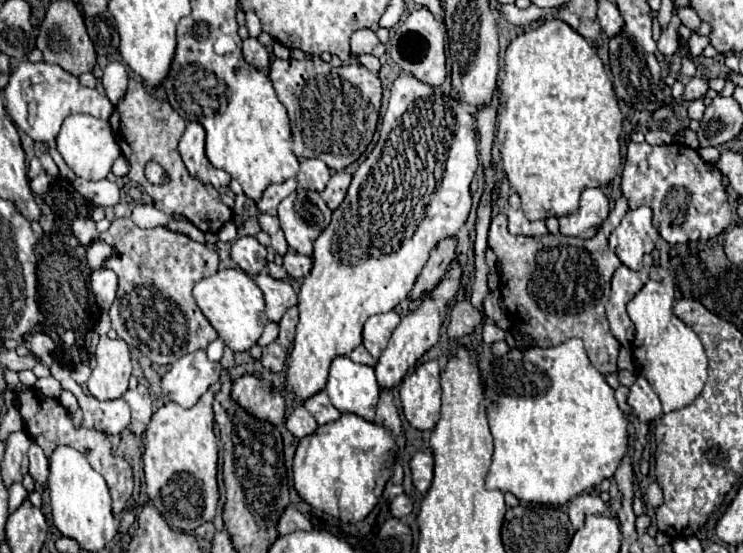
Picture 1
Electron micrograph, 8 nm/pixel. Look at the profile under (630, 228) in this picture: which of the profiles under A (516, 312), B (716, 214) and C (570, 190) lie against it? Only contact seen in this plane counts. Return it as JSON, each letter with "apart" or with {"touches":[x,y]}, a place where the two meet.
{"A":{"touches":[610,234]},"B":{"touches":[651,219]},"C":"apart"}

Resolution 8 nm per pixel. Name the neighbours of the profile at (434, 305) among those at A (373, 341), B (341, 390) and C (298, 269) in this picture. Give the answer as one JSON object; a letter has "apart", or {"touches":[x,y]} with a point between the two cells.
{"A":{"touches":[389,339]},"B":{"touches":[376,379]},"C":"apart"}

